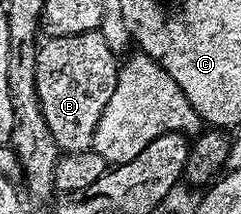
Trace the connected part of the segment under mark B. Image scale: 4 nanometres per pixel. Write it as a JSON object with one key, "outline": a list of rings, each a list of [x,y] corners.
{"outline":[[[98,29],[62,37],[48,37],[39,44],[36,52],[38,101],[42,105],[42,117],[46,117],[46,125],[50,127],[50,133],[61,152],[87,151],[91,148],[92,134],[94,129],[98,129],[98,117],[102,117],[102,109],[106,109],[114,93],[117,70],[117,52],[106,45],[106,37],[102,37]]]}

